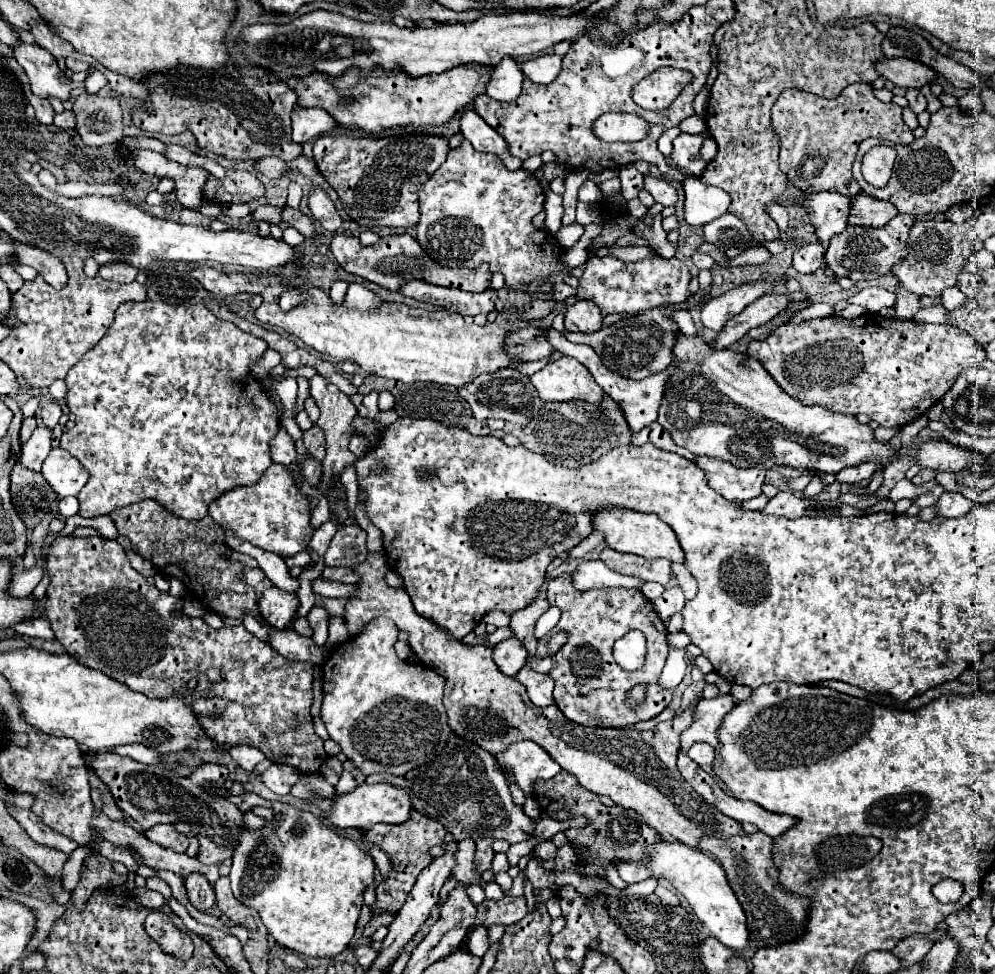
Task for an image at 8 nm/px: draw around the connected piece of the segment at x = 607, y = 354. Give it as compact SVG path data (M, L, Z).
M570 296L565 302L563 309L554 318L552 327L562 333L569 342L591 346L609 370L613 370L625 378L631 378L631 380L643 380L645 376L663 372L673 362L671 350L675 344L677 326L675 326L671 316L665 316L661 312L661 308L653 308L643 316L627 316L627 318L623 318L611 326L601 328L595 334L581 334L581 332L565 332L564 313L567 306L576 302L576 297Z

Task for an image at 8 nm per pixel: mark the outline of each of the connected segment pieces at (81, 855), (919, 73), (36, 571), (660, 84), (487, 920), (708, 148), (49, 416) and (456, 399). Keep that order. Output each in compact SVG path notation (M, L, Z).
M77 848L73 854L69 854L69 860L65 862L65 868L63 868L63 890L67 890L67 892L75 890L75 886L79 882L79 870L81 870L81 864L87 854L89 854L89 850L85 850L85 848Z
M893 58L893 60L879 60L877 62L877 72L891 80L895 86L903 88L921 88L925 84L931 84L937 74L929 66L921 62L913 62L909 58Z
M41 556L39 562L37 562L31 570L21 570L21 572L17 570L17 572L11 576L7 594L11 594L13 598L27 598L27 596L33 592L33 588L41 582L43 564L45 564L45 556Z
M659 68L633 86L631 98L641 108L663 110L677 98L681 90L692 81L692 78L690 72L682 69Z
M503 896L501 900L489 900L485 898L477 906L477 916L469 932L477 926L489 926L489 924L513 924L519 922L527 914L527 904L525 898L513 898L513 896Z
M703 130L701 134L703 134L703 138L705 138L705 142L703 142L703 146L701 146L701 156L703 156L705 162L711 162L711 160L715 158L715 154L717 154L717 144L713 142L713 138L709 136L707 130Z
M47 402L41 408L41 420L45 422L47 428L55 428L57 422L59 422L59 418L61 418L61 414L63 414L61 412L61 406L55 404L55 402Z
M367 376L363 380L363 384L357 388L361 396L369 394L369 392L381 392L387 390L393 394L395 398L395 412L399 418L433 418L445 426L475 426L475 434L491 434L498 438L503 438L504 432L502 430L489 430L487 422L475 420L469 404L459 396L455 386L443 386L443 384L429 384L429 382L413 382L413 384L403 384L397 380L385 380L379 376Z

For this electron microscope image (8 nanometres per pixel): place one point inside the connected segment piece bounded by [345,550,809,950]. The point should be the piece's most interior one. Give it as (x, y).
(637, 770)

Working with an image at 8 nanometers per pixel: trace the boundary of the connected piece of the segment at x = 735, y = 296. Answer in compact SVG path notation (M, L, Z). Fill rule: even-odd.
M759 280L755 284L743 284L723 296L711 298L701 308L701 324L713 332L721 332L721 326L735 314L739 314L749 302L761 298L771 288L775 288L775 282Z

